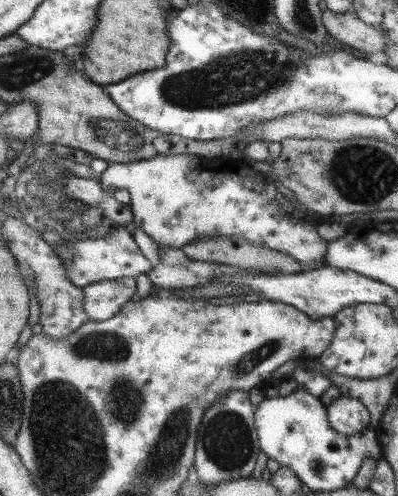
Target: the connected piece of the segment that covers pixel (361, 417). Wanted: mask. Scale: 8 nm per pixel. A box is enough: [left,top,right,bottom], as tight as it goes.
[325,395,369,436]

